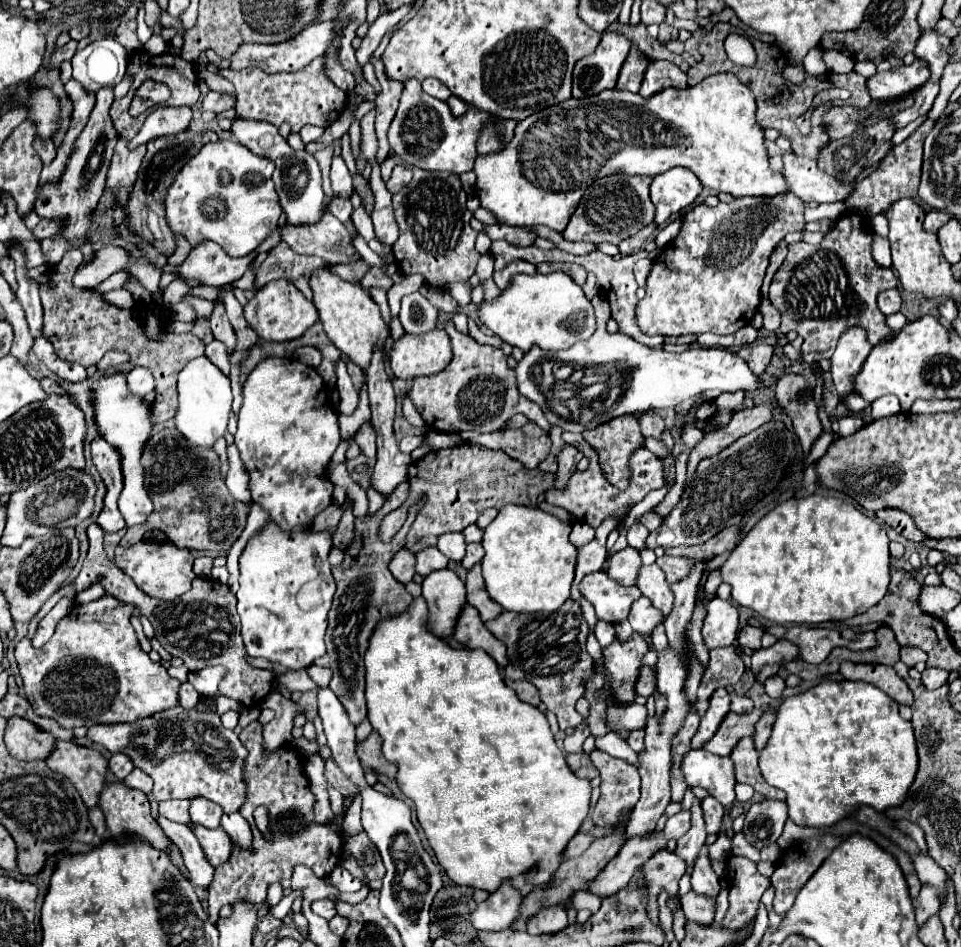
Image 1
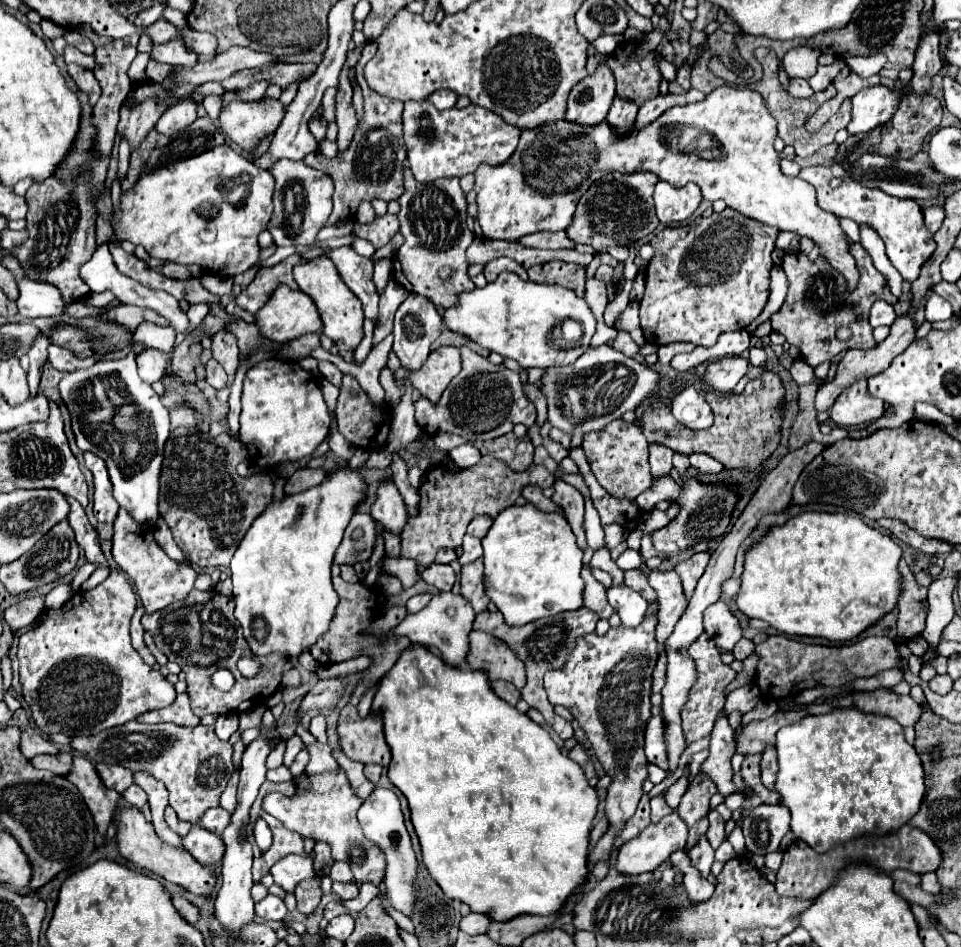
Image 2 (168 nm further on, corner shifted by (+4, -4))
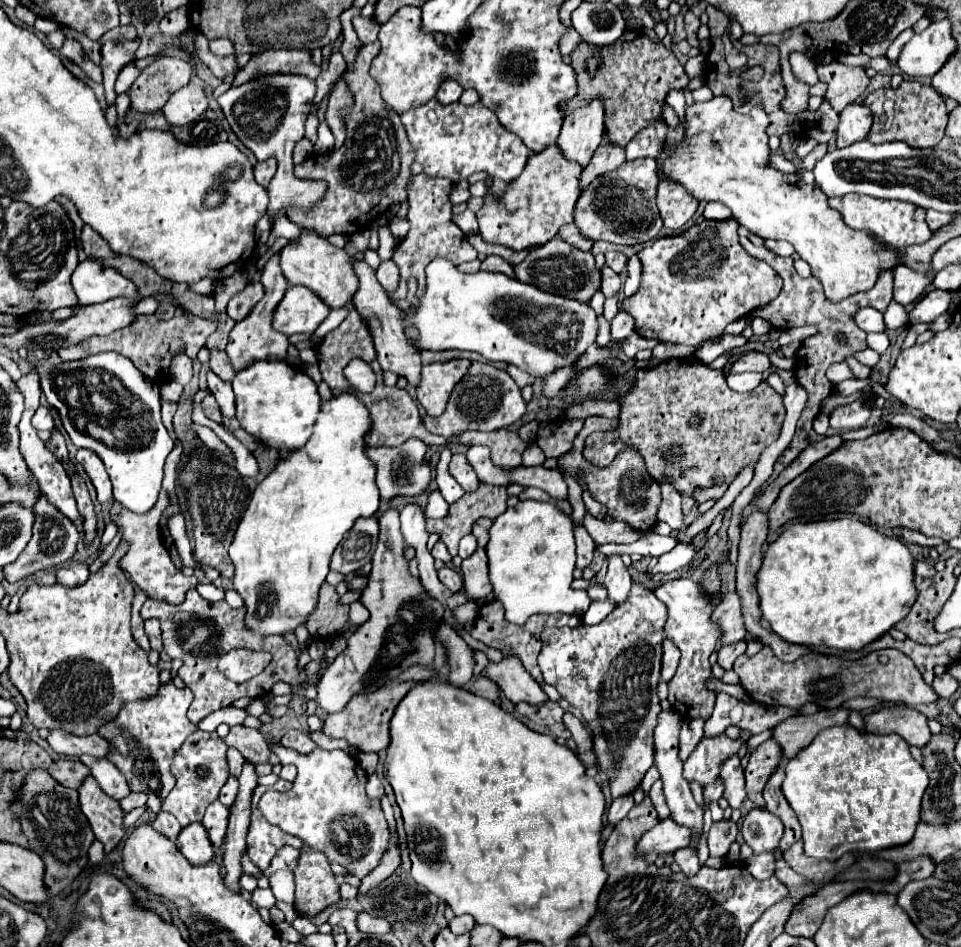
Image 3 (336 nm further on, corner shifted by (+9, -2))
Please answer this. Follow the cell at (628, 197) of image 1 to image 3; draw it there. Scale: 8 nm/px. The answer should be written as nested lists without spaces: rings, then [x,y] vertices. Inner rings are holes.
[[[636,159],[626,161],[610,175],[602,175],[590,183],[590,187],[580,195],[574,211],[574,223],[580,227],[580,233],[592,241],[608,241],[616,245],[638,245],[646,241],[654,241],[662,229],[662,217],[656,207],[656,187],[658,187],[658,165],[654,159]]]

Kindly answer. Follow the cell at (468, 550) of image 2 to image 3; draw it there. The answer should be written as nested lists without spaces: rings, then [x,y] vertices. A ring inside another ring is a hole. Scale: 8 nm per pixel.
[[[468,534],[462,538],[462,541],[459,542],[458,547],[458,555],[462,557],[462,559],[466,559],[466,557],[470,557],[472,553],[474,553],[474,549],[477,549],[477,540],[473,534]]]

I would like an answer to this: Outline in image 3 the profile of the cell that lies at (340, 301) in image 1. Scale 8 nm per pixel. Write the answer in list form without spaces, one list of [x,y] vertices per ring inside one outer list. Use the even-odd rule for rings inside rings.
[[[302,227],[300,237],[288,241],[278,255],[280,269],[288,285],[310,287],[312,291],[322,295],[322,301],[332,309],[340,309],[342,305],[346,305],[346,301],[350,301],[358,289],[358,277],[352,269],[354,259],[344,249],[334,247],[326,237],[318,235],[316,231],[306,231],[306,227]]]

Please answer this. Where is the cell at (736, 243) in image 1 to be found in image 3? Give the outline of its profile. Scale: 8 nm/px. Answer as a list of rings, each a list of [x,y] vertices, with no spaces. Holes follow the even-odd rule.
[[[708,221],[696,223],[688,231],[676,237],[656,239],[644,247],[638,257],[642,261],[640,289],[632,297],[624,297],[620,307],[634,319],[636,333],[646,339],[658,339],[664,343],[686,343],[698,347],[708,339],[722,335],[724,327],[740,317],[746,317],[752,309],[770,303],[782,291],[782,277],[764,261],[750,257],[738,243],[738,221]]]

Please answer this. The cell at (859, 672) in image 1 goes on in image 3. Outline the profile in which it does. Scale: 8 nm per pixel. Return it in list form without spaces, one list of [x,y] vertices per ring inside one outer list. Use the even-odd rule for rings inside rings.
[[[902,703],[888,705],[864,719],[866,719],[866,729],[870,733],[878,733],[878,735],[896,733],[908,745],[924,747],[932,737],[926,717],[922,713],[918,713],[916,709],[906,707]]]

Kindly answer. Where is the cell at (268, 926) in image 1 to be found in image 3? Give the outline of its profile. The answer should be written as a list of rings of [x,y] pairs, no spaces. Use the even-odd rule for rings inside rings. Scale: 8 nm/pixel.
[[[260,887],[252,893],[252,901],[254,901],[256,907],[268,907],[268,909],[272,909],[276,905],[276,899],[274,899],[272,891],[270,889],[260,889]]]

